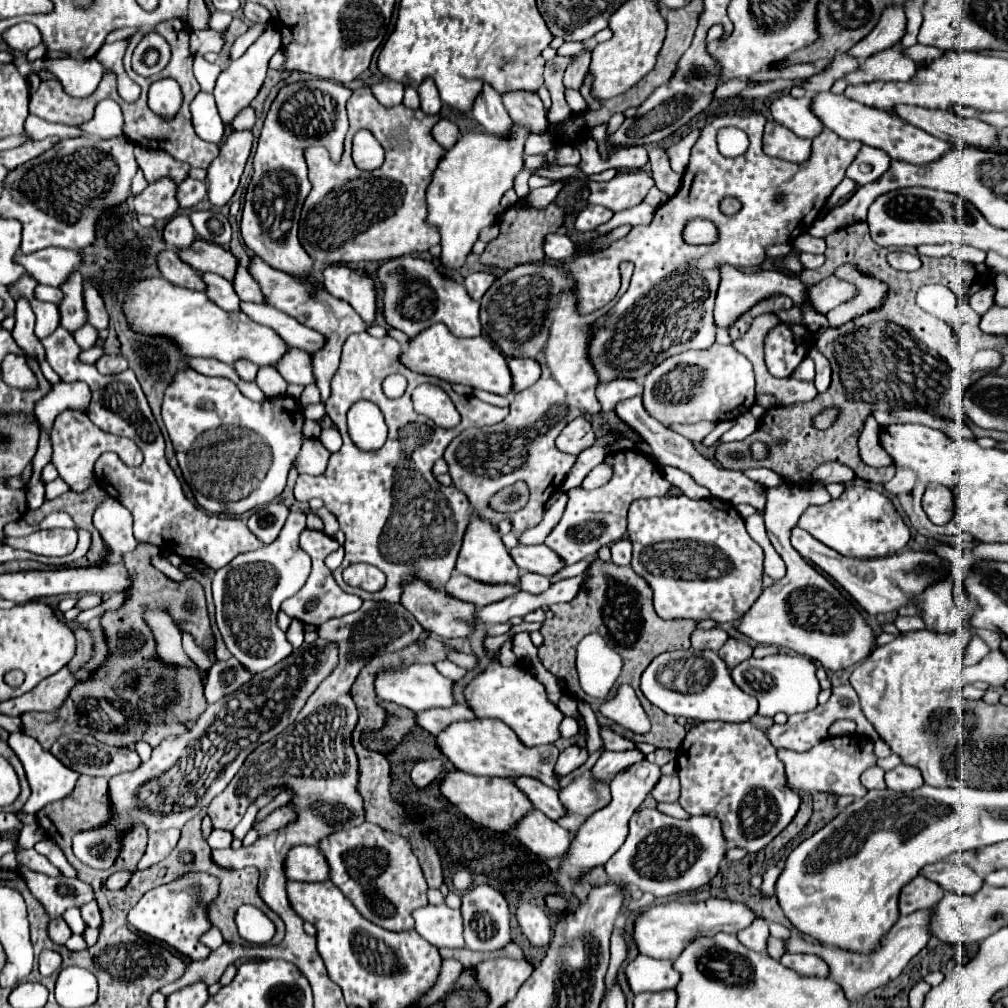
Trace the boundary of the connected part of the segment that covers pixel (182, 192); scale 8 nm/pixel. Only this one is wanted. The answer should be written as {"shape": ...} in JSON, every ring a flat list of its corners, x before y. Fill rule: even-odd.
{"shape":[[187,178,177,186,177,200,179,208,193,208,207,196,207,184]]}

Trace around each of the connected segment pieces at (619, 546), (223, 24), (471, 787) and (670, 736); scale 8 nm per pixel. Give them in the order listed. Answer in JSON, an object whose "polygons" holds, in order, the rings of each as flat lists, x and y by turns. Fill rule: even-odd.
{"polygons":[[[627,538,613,542,611,544,611,554,613,554,613,564,617,566,627,566,631,562,631,542]],[[215,12,213,16,211,16,211,22,209,22,209,26,213,28,213,30,217,30,217,32,223,32,227,26,229,26,229,22,233,20,233,16,231,14,225,14,225,12]],[[453,770,447,774,447,778,441,782,443,796,457,806,467,818,471,818,475,824,485,826,493,832,509,832,525,814,533,812,531,800,513,786,513,780,509,778,487,778,487,776,469,776,461,770]],[[641,700,641,704,651,720,651,730,639,742,649,742,659,748,679,748,685,738,685,728,677,722,677,718,653,708,653,704,645,700]]]}

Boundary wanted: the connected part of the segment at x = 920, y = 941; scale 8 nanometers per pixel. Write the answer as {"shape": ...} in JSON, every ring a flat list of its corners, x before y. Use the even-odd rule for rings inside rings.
{"shape":[[921,910,921,912,913,912,909,916,899,916,897,922,893,924,893,928,889,932,885,932,885,936,881,938,881,944,869,952,869,954,859,954,859,952,849,952,843,948,827,948,827,946,817,946,811,942,805,942,797,936,791,936,785,942,787,952,811,952,821,956,829,968,831,968,831,978,843,988,843,992,847,994,849,1000,857,1000,859,996,865,996,867,992,895,980,901,970,907,966,907,962,919,954,921,948,927,946,929,940,929,910]]}

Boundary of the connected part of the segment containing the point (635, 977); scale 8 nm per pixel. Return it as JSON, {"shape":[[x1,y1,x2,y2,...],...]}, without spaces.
{"shape":[[639,954,625,968,629,986,635,994,639,992,661,992,675,988,679,982,679,972,673,968,671,960,657,960,645,954]]}

